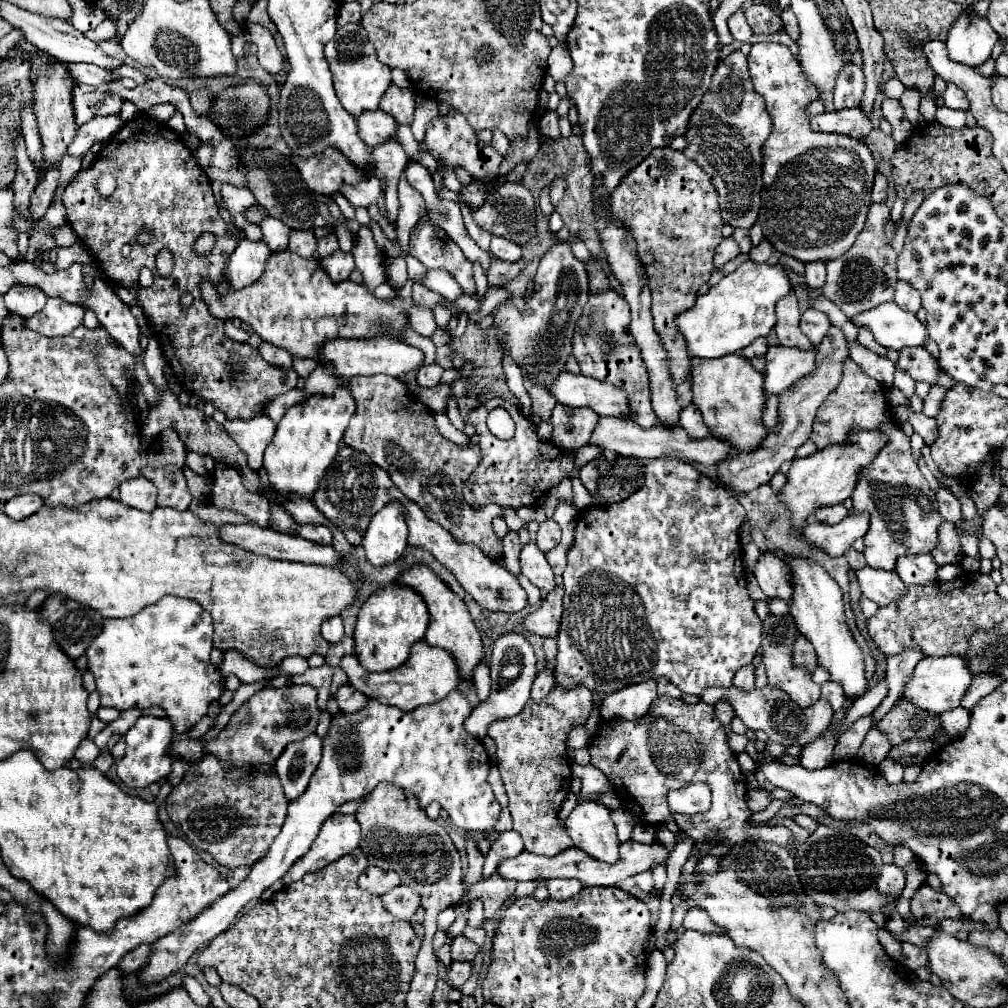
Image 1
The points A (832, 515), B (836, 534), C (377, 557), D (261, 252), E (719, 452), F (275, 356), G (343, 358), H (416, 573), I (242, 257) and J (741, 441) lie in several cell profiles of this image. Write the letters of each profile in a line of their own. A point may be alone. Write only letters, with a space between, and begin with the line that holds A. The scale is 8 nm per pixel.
A
B
C
D I
E
F
G
H
J

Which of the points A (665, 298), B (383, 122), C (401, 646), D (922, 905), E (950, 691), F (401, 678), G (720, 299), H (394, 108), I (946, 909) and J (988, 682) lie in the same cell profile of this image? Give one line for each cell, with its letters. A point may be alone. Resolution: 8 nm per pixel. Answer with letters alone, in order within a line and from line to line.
A
B
C
D I
E
F
G
H
J

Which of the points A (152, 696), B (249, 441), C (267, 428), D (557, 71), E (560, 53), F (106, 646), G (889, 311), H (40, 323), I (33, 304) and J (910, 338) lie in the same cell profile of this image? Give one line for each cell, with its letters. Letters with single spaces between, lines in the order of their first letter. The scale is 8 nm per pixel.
A F
B C
D E
G J
H
I

